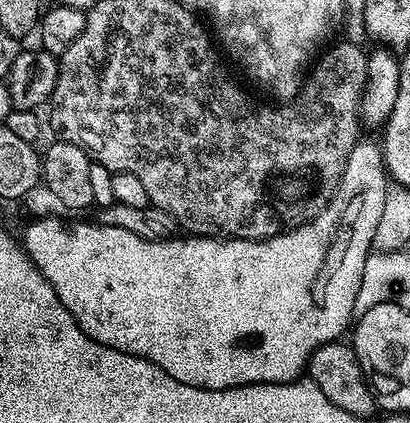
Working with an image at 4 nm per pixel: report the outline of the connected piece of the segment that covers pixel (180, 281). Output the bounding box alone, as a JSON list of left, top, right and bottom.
[21,142,389,391]

